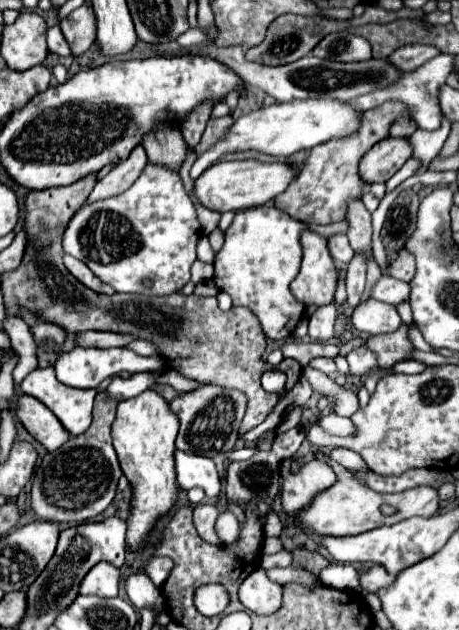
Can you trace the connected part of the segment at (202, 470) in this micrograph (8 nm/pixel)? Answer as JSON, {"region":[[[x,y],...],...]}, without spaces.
{"region":[[[183,451],[175,453],[175,469],[179,485],[189,491],[193,487],[201,487],[207,499],[217,499],[221,493],[221,477],[213,459],[201,455],[187,455]]]}

